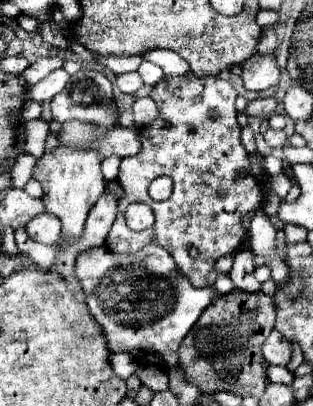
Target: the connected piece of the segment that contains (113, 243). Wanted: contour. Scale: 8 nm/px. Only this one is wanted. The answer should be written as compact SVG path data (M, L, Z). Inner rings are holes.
M188 73L184 77L164 77L162 81L158 81L154 85L150 97L158 105L160 115L156 121L152 121L150 125L140 129L140 143L142 143L140 153L136 157L122 159L122 165L120 165L118 183L124 189L124 195L118 201L118 217L106 239L106 247L112 253L136 253L144 245L156 243L174 257L178 269L188 277L188 281L194 287L208 287L206 277L214 269L214 263L222 255L242 249L242 245L246 241L246 229L242 225L242 217L262 205L264 193L262 193L260 185L256 183L256 179L250 175L250 155L240 141L240 125L236 121L238 111L234 107L236 95L238 95L236 89L228 81L224 81L220 77L196 77L192 73ZM210 109L218 109L220 117L210 119L208 117ZM160 175L168 175L174 181L174 191L172 191L172 197L166 201L152 201L148 195L148 185L152 183L152 179L156 179ZM130 203L150 205L154 211L154 217L156 217L154 227L150 227L146 231L138 231L138 233L130 231L124 221L124 211ZM190 245L198 247L198 257L194 257L194 259L188 253Z

